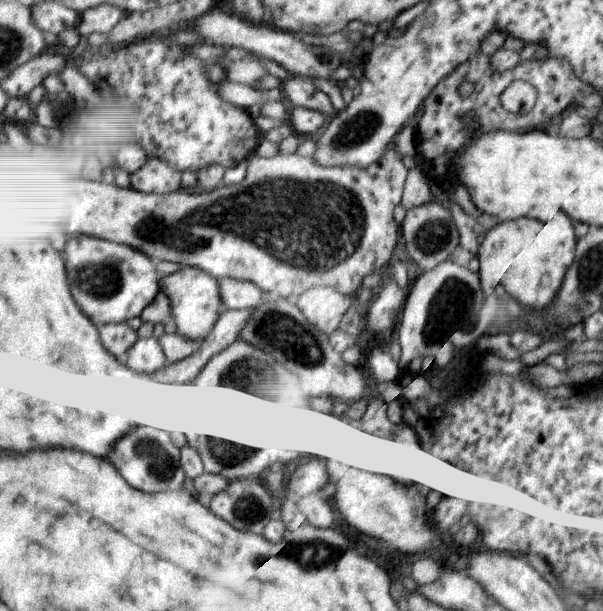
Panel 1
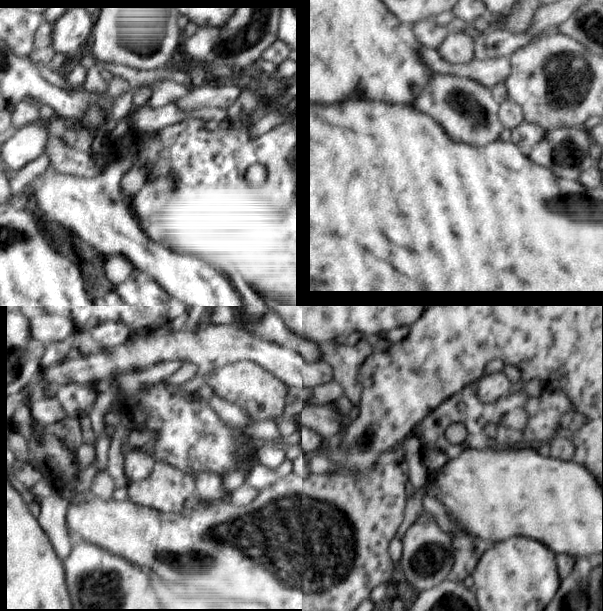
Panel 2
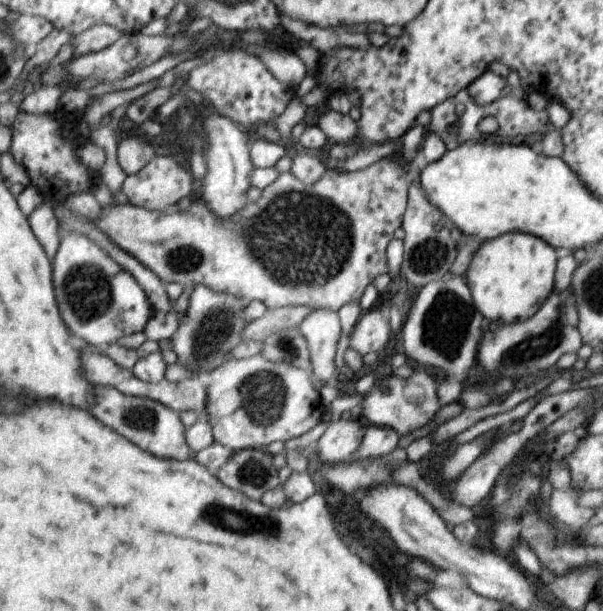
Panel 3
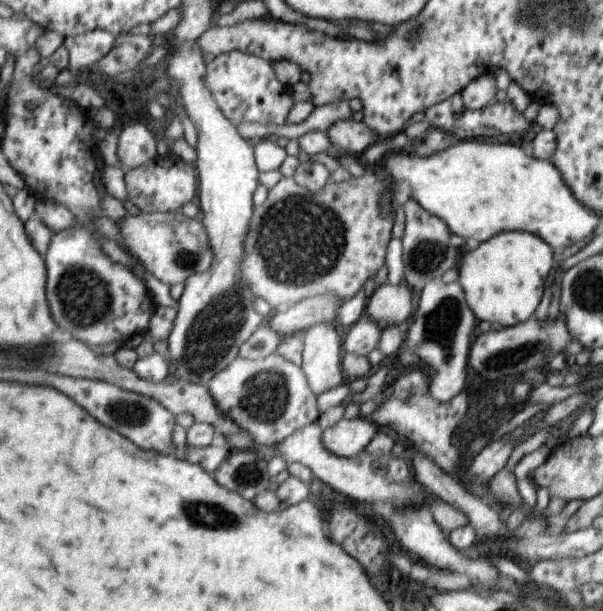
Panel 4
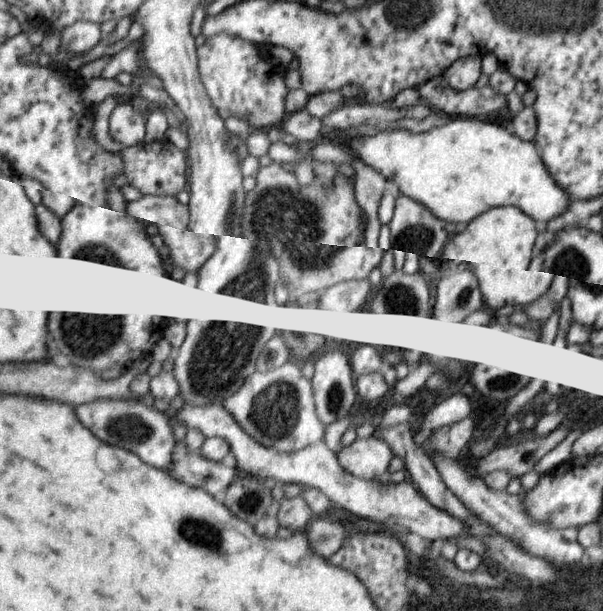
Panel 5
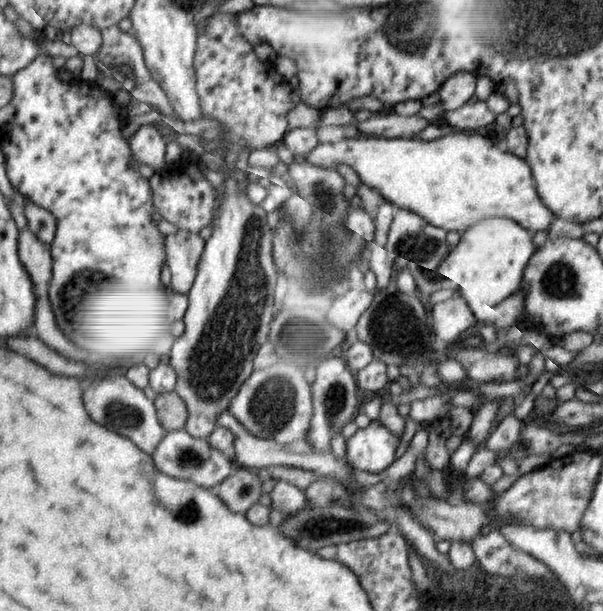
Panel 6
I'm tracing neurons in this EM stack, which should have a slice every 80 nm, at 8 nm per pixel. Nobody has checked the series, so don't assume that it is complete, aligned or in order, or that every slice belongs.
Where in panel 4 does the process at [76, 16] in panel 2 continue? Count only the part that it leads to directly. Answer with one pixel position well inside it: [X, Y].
[362, 339]

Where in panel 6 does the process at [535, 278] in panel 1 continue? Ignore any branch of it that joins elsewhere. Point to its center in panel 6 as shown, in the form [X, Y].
[485, 266]

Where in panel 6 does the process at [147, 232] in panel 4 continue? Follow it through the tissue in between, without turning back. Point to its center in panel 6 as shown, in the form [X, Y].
[185, 251]

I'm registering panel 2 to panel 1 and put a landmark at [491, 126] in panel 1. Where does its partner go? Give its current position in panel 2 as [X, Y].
[491, 445]

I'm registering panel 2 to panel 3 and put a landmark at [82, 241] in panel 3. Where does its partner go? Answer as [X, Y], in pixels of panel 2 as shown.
[89, 544]

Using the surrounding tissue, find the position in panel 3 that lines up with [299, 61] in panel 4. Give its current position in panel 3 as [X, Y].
[299, 61]

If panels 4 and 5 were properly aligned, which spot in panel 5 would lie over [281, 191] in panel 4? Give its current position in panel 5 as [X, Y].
[270, 174]

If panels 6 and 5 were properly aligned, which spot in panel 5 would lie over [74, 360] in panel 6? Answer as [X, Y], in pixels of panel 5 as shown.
[72, 378]

